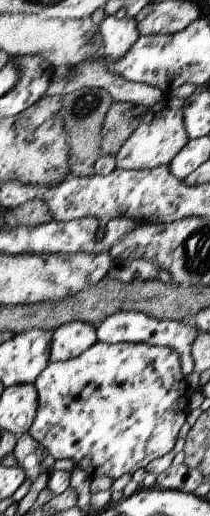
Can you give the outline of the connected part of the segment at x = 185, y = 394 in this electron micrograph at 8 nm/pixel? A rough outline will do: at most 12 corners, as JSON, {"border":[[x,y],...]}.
{"border":[[97,341],[34,382],[28,433],[117,480],[173,450],[167,346]]}

